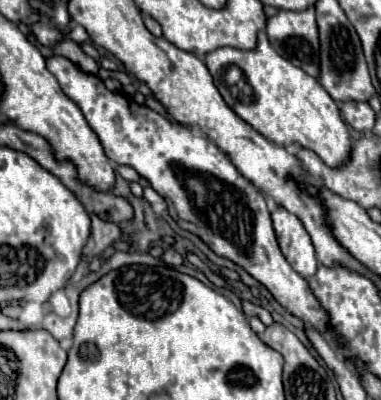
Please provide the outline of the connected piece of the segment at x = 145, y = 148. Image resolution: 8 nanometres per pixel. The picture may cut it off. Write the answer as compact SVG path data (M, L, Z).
M46 57L46 65L58 79L62 91L82 109L110 161L134 167L138 175L166 199L168 213L176 221L188 227L198 225L198 237L216 255L246 269L288 313L302 319L322 335L334 335L336 343L342 345L344 339L334 331L334 327L330 327L330 317L310 291L308 281L284 259L274 235L266 199L236 171L226 153L222 153L208 137L196 135L190 127L172 123L158 111L138 105L120 93L108 91L98 75L82 71L66 57Z

